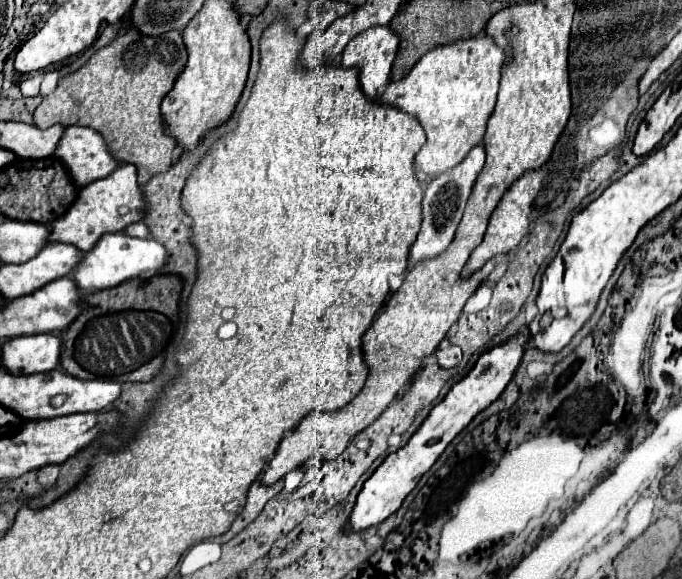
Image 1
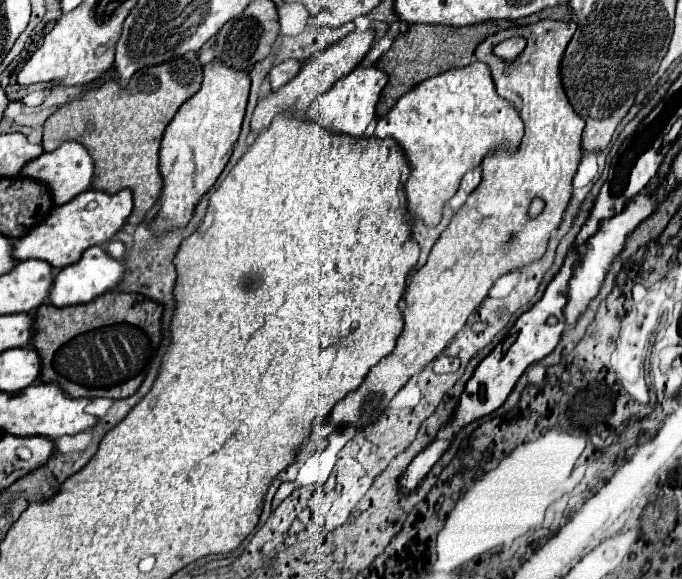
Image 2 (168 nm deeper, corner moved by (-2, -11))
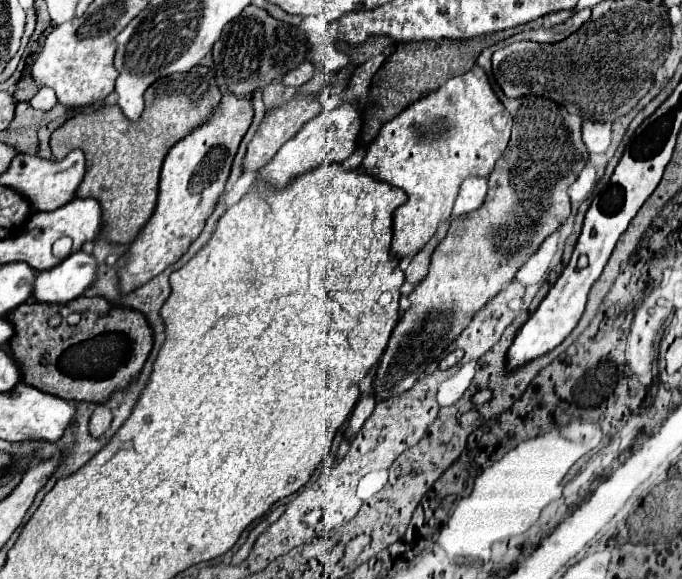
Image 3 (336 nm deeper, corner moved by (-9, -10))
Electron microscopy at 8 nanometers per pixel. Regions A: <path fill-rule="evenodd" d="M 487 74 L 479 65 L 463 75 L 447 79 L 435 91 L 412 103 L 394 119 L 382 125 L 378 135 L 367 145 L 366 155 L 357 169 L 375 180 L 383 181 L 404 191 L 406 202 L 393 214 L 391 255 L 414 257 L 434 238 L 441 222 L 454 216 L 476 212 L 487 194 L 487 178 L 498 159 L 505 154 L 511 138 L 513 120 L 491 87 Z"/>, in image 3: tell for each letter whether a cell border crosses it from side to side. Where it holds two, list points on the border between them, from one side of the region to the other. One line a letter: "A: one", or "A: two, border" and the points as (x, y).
A: two, border (486, 178), (484, 176), (470, 176), (459, 185), (452, 206), (453, 214)

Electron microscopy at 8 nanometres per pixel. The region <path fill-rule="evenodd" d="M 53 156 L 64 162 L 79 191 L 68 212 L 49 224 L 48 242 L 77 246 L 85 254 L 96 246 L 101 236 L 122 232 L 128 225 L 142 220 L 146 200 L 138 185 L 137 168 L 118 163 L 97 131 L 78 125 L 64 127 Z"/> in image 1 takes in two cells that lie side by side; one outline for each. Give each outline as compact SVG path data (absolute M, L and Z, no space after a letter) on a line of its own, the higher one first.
M78 125L64 127L53 156L64 162L78 189L107 177L120 165L101 134Z
M120 164L107 177L79 188L76 201L73 201L68 212L49 224L51 232L48 242L77 246L85 254L96 246L101 236L122 232L128 225L141 221L145 208L146 200L142 188L138 185L137 168L130 164Z

